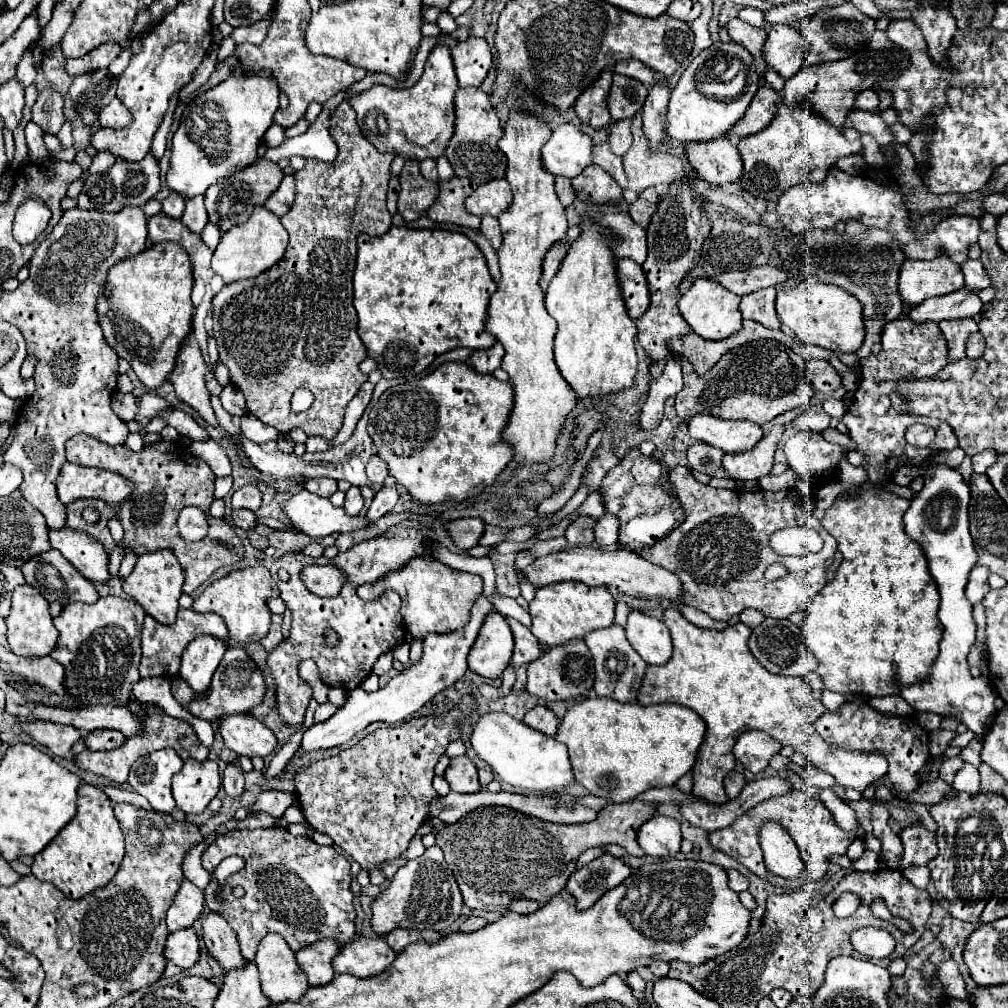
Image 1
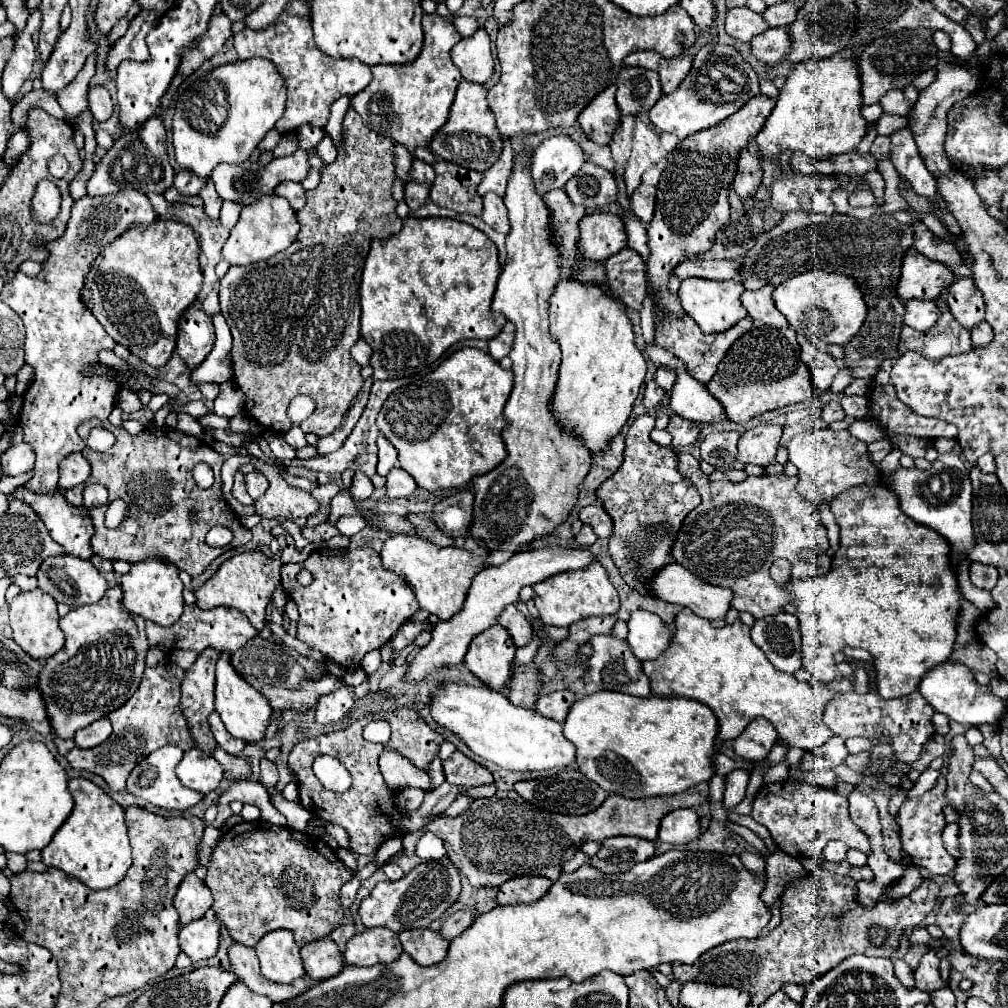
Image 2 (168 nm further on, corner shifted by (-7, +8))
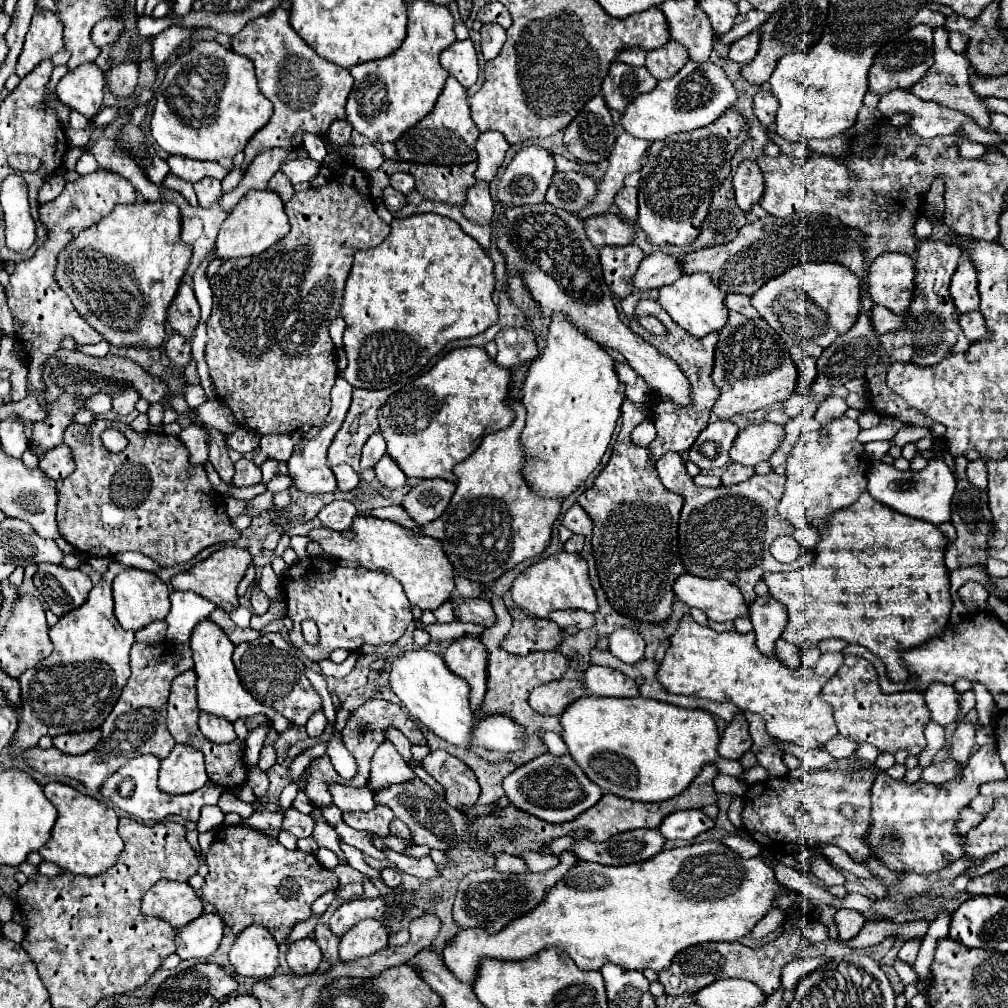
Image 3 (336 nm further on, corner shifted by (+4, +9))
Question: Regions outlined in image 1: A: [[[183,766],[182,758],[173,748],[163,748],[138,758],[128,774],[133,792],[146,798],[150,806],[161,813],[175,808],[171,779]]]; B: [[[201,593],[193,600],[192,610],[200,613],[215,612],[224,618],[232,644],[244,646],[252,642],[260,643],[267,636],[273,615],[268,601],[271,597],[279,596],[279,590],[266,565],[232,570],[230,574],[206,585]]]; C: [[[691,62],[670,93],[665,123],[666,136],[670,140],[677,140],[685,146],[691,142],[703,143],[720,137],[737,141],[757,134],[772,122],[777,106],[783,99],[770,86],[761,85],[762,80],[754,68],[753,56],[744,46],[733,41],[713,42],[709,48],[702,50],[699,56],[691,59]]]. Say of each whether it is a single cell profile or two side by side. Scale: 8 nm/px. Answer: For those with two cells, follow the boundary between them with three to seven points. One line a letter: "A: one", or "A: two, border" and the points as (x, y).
A: one
B: one
C: two, border (761, 85), (755, 92), (746, 111), (725, 136)

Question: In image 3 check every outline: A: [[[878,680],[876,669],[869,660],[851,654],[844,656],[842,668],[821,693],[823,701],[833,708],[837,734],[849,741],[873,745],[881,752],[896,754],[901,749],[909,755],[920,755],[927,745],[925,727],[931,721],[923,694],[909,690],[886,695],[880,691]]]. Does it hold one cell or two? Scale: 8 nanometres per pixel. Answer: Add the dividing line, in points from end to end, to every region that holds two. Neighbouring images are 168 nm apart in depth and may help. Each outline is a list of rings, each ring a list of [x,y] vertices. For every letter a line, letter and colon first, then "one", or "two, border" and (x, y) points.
A: one

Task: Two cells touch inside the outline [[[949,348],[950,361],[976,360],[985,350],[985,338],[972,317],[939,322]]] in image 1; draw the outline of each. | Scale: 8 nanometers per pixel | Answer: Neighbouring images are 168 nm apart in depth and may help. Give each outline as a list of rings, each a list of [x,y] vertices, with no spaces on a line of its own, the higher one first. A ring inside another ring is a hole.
[[[967,317],[939,322],[939,327],[948,344],[950,361],[965,359],[966,341],[970,333],[979,332],[978,324]]]
[[[970,333],[965,347],[965,359],[976,360],[985,350],[985,338],[982,333]]]

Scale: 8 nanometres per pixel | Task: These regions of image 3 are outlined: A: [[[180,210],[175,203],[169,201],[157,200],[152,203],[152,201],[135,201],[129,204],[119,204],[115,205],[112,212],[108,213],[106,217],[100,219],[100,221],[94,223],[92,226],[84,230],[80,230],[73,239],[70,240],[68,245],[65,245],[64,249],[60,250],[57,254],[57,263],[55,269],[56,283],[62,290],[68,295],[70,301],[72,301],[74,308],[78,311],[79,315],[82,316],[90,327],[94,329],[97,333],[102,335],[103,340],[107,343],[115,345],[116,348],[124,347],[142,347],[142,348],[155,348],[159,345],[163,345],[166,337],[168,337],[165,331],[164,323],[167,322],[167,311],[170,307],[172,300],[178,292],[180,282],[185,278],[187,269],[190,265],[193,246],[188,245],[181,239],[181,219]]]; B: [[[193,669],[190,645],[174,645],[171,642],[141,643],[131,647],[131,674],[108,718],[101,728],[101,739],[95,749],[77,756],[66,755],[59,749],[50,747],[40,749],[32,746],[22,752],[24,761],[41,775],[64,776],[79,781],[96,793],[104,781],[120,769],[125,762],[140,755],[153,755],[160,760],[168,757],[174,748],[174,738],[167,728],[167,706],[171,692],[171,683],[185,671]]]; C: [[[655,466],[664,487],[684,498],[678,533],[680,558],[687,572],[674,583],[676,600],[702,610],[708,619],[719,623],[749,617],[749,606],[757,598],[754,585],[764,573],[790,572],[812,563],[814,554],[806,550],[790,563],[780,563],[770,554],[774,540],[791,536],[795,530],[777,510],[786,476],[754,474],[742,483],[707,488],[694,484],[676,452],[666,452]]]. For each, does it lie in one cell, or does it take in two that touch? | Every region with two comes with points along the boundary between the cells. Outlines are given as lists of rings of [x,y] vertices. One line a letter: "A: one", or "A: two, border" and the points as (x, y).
A: one
B: one
C: two, border (687, 573), (708, 578), (721, 577), (728, 580), (739, 590), (743, 599), (749, 605)

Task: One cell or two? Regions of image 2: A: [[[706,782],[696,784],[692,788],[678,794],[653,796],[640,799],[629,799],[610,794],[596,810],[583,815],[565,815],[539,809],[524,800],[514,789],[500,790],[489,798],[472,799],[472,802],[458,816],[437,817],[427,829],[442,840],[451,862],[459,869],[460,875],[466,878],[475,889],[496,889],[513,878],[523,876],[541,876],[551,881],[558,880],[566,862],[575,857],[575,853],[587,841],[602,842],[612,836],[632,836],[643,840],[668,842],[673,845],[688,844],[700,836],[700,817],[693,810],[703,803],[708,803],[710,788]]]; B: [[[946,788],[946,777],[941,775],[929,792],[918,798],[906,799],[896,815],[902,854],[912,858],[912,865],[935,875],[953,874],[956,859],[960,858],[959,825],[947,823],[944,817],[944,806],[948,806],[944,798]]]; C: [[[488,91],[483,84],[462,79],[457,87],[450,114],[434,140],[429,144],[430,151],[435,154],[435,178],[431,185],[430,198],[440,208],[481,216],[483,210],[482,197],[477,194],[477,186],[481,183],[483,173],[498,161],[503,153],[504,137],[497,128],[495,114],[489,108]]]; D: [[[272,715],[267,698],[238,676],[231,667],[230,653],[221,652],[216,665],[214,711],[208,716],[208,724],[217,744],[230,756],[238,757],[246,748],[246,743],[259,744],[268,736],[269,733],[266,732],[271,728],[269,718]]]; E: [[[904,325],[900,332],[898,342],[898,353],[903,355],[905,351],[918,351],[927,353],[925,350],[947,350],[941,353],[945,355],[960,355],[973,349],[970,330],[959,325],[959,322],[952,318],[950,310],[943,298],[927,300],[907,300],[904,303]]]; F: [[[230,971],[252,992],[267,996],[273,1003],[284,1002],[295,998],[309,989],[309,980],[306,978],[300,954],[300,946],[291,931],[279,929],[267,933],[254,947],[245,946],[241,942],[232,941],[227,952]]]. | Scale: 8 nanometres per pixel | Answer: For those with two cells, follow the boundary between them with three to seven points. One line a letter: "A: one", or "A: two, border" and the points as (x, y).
A: two, border (692, 809), (681, 807), (669, 811), (659, 822), (657, 837)
B: two, border (947, 823), (941, 831), (941, 841), (943, 847), (956, 858)
C: two, border (437, 161), (453, 161), (463, 167), (482, 173)
D: two, border (214, 711), (217, 712), (227, 731), (245, 743)
E: two, border (936, 300), (935, 303), (941, 313), (929, 329), (919, 331), (904, 325)
F: two, border (254, 947), (259, 972), (268, 980), (291, 983), (295, 979), (305, 978)

